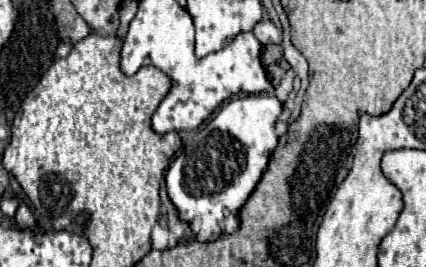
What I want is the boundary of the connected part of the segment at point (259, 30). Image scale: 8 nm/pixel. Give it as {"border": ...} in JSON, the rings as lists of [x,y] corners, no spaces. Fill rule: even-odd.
{"border":[[[261,19],[259,23],[255,23],[253,35],[255,35],[263,45],[267,45],[267,43],[279,43],[279,39],[281,39],[279,29],[277,29],[277,27],[273,25],[273,21],[269,21],[269,19]]]}

